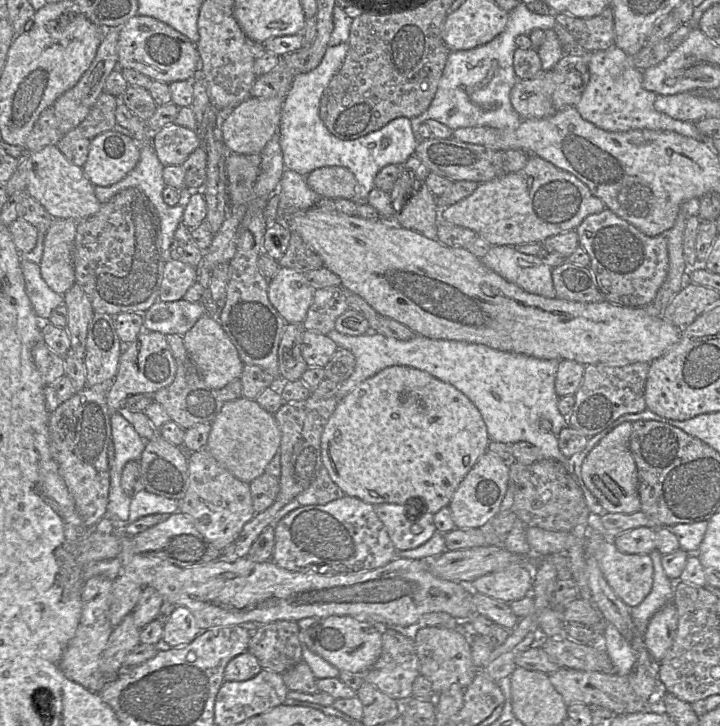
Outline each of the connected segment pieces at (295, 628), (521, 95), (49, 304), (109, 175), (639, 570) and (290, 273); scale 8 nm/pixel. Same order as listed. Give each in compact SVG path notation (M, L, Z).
M275 621L260 625L251 633L248 652L253 654L262 669L283 674L302 661L301 629L295 621Z
M541 71L536 77L518 80L510 92L512 107L524 119L542 119L557 109L552 104L552 72Z
M19 251L26 293L37 317L49 321L53 309L65 303L64 295L54 292L42 278L39 264L22 259L22 253Z
M115 130L96 136L89 148L84 174L94 186L111 186L122 180L140 158L138 142Z
M593 525L585 538L584 551L597 560L607 582L628 607L639 605L648 596L653 586L653 562L648 554L620 552L613 540L604 536Z
M279 267L269 280L268 298L286 323L302 324L313 301L315 289L304 273Z

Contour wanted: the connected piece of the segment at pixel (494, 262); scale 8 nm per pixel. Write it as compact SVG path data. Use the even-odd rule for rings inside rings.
M491 246L480 260L487 268L526 292L556 297L551 275L553 268L536 255L521 253L513 246Z

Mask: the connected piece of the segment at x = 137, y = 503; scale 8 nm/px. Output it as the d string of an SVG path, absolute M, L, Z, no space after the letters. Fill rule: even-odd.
M143 490L131 498L127 522L132 523L149 515L169 516L175 514L178 509L179 501Z

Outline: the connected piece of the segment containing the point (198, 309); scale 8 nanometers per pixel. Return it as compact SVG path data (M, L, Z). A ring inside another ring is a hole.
M185 299L176 301L157 300L144 315L143 329L160 332L164 335L179 334L183 336L197 320L207 313L199 302L188 302ZM161 309L167 309L170 317L162 321L154 321L152 316Z

